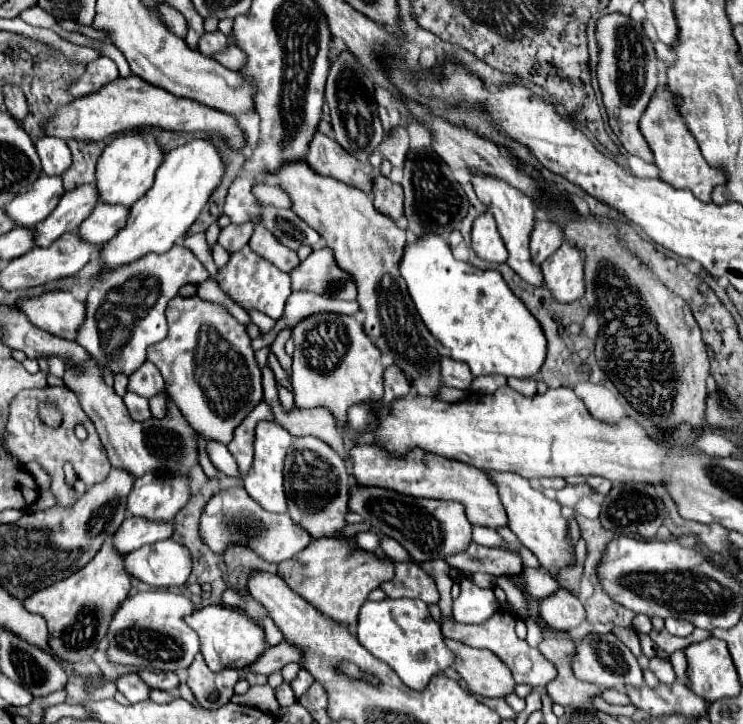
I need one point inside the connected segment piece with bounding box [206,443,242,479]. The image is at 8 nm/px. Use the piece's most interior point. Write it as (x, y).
(220, 456)

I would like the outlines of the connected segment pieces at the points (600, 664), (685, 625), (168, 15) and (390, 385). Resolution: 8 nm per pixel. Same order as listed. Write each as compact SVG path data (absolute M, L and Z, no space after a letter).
M612 633L608 635L586 635L576 645L576 653L572 655L572 673L576 679L586 683L596 683L604 689L624 689L626 685L640 687L644 685L642 669L632 655L632 651Z
M666 619L666 631L676 637L688 637L694 631L694 625L682 619Z
M158 5L158 13L160 13L160 19L166 23L168 31L172 31L176 37L182 37L182 29L186 29L186 19L176 11L172 9L170 5Z
M390 365L386 371L384 371L384 399L382 399L382 405L384 409L390 409L392 401L400 399L400 397L406 397L408 391L412 391L410 387L410 381L408 377L394 365Z

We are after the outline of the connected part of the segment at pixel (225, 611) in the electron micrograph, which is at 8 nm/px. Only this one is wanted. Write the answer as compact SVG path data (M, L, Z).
M208 605L204 609L198 609L194 615L186 617L186 623L192 625L192 629L198 633L200 653L204 655L204 659L212 671L220 671L220 669L228 669L228 667L230 669L250 667L266 651L262 625L254 623L250 617L234 611L232 607Z

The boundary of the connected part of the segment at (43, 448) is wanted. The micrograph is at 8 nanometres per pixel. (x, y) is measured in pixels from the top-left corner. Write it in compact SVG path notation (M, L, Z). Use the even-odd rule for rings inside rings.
M44 387L44 389L20 391L10 405L10 419L8 419L6 431L4 431L4 447L14 457L18 457L22 463L38 461L52 475L52 487L50 489L56 495L58 505L72 505L76 501L74 491L64 481L64 469L62 469L64 463L68 463L68 461L72 463L78 479L82 479L86 483L86 487L92 487L92 485L104 481L106 475L110 473L108 455L104 453L104 445L102 445L92 421L82 413L78 397L68 387ZM44 399L56 401L62 415L64 415L64 421L58 429L50 429L38 419L38 403ZM78 423L86 425L86 429L88 429L86 441L78 441L78 437L74 435L74 427Z

